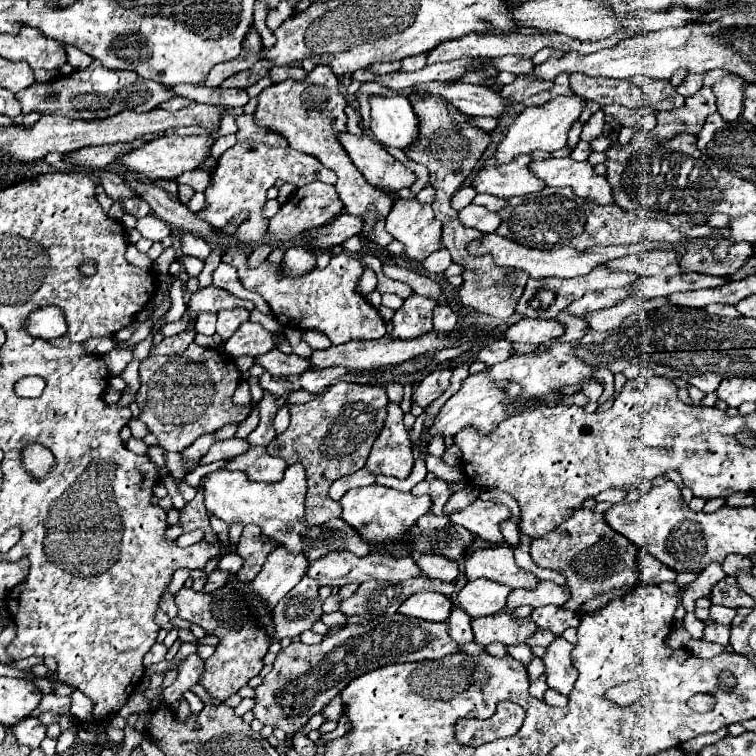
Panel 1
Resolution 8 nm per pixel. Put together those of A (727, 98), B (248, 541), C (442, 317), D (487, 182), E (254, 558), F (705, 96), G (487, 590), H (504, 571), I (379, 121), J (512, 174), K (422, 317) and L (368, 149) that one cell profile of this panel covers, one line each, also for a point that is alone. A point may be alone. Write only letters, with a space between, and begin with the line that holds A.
A
B E
C
D J
F
G
H
I
K
L

